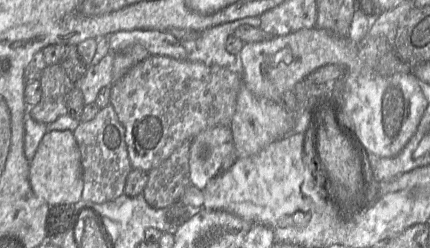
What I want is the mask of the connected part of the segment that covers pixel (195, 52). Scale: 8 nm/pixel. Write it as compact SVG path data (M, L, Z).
M254 16L227 22L200 32L195 39L181 41L187 53L186 60L202 62L206 65L218 65L237 71L242 75L242 64L239 54L230 54L225 49L227 39L241 25L259 27L260 18Z

